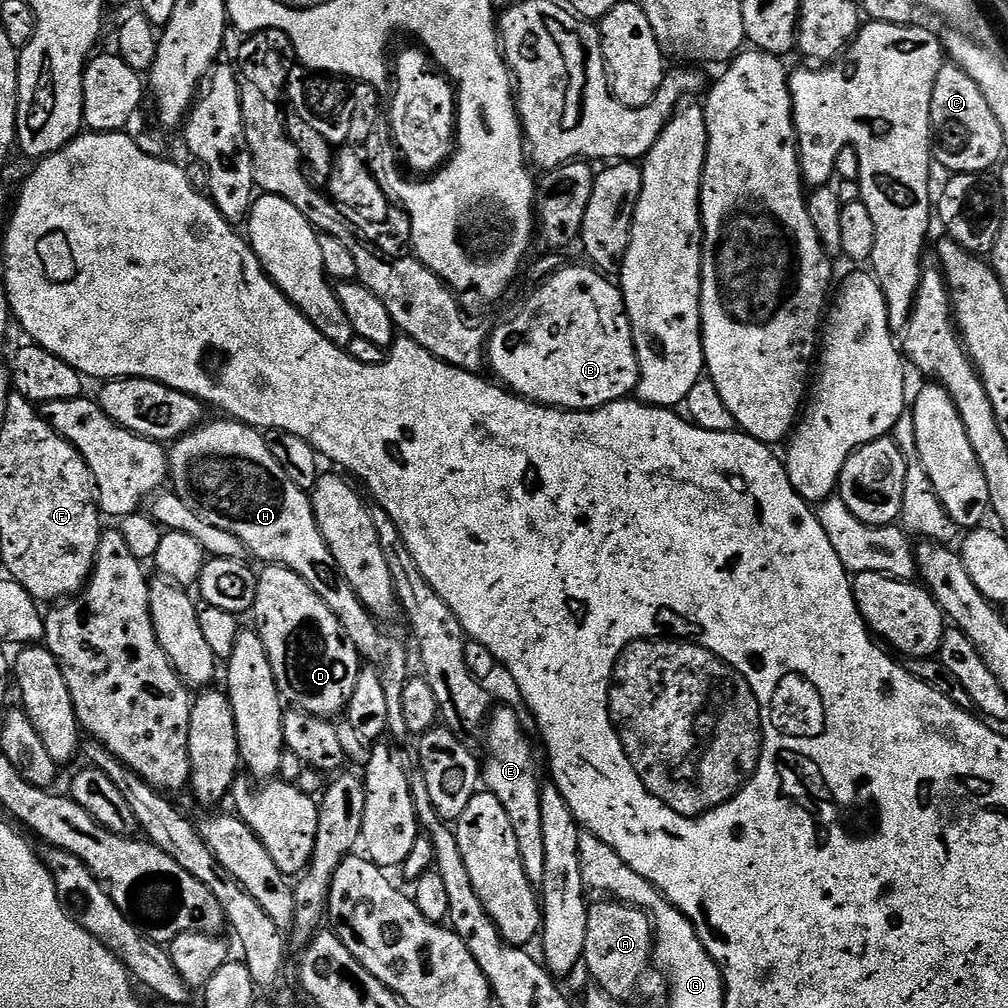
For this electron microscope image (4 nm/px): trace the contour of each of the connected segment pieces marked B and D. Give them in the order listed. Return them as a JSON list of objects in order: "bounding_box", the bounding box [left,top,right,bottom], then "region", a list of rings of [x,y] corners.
[{"bounding_box":[486,267,640,412],"region":[[[562,267],[558,269],[555,275],[549,276],[549,278],[543,283],[539,285],[540,288],[536,293],[533,294],[529,300],[524,300],[520,304],[520,309],[517,310],[513,316],[508,316],[504,321],[501,322],[500,325],[495,329],[494,327],[491,329],[490,335],[488,337],[488,350],[486,353],[486,364],[490,369],[492,367],[491,375],[495,377],[497,381],[501,385],[507,386],[511,391],[515,392],[516,395],[524,397],[525,400],[533,400],[536,404],[547,404],[549,408],[567,408],[570,412],[587,412],[589,408],[601,408],[603,404],[609,404],[610,402],[614,402],[615,400],[623,400],[625,398],[631,397],[633,393],[636,391],[636,383],[638,382],[638,378],[640,377],[640,367],[638,366],[638,358],[636,357],[636,343],[634,342],[634,338],[632,337],[632,323],[628,321],[628,312],[624,309],[624,294],[619,290],[613,290],[613,292],[599,292],[600,284],[595,280],[592,276],[583,276],[582,273],[576,272],[573,276],[568,276],[569,269],[567,267]]]},{"bounding_box":[254,564,362,719],"region":[[[274,564],[259,573],[258,598],[254,609],[256,616],[255,631],[260,633],[262,646],[266,646],[266,654],[272,663],[275,682],[281,697],[295,709],[324,719],[334,718],[347,709],[354,686],[358,686],[358,674],[362,667],[362,657],[353,639],[345,627],[338,621],[338,616],[314,594],[314,590],[294,570]]]}]

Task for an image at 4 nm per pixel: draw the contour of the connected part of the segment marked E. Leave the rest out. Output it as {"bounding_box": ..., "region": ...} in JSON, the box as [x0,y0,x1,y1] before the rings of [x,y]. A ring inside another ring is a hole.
{"bounding_box":[482,708,546,886],"region":[[[500,708],[491,713],[486,725],[488,757],[482,760],[482,784],[502,802],[506,814],[510,814],[510,826],[514,826],[514,838],[518,838],[518,850],[530,882],[539,886],[542,874],[546,874],[546,842],[543,838],[542,798],[540,768],[532,753],[532,744],[524,733],[524,724],[512,708]]]}

